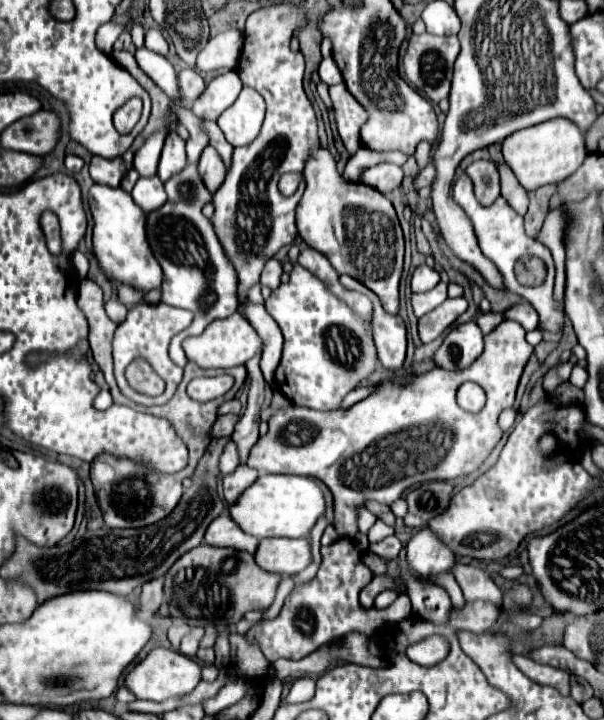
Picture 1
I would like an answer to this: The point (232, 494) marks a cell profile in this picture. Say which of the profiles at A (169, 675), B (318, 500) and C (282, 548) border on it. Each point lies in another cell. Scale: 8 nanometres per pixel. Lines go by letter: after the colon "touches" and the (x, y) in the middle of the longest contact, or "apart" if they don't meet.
A: apart
B: touches (243, 493)
C: apart

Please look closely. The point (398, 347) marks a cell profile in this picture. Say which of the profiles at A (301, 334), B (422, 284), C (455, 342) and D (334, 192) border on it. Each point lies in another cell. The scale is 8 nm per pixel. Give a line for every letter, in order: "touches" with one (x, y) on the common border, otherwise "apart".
A: touches (374, 343)
B: apart
C: apart
D: touches (372, 291)

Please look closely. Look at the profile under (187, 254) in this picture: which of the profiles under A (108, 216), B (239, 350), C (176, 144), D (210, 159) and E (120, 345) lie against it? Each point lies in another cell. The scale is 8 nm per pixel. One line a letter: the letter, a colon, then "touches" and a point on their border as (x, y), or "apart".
A: touches (152, 252)
B: touches (202, 332)
C: touches (176, 173)
D: touches (202, 180)
E: touches (179, 331)

